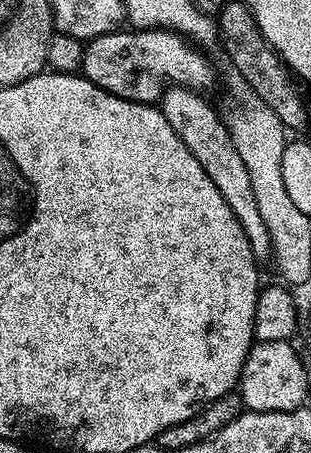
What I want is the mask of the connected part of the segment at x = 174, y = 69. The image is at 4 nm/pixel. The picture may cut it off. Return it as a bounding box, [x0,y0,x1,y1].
[81,29,215,105]

